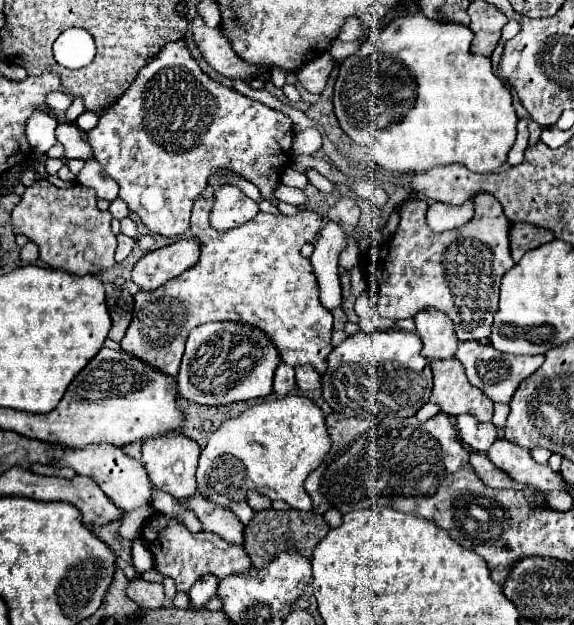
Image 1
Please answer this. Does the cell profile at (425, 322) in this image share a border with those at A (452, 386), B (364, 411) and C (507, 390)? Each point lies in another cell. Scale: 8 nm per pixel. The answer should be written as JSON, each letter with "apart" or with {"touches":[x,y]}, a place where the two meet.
{"A":{"touches":[442,358]},"B":{"touches":[420,348]},"C":{"touches":[456,349]}}

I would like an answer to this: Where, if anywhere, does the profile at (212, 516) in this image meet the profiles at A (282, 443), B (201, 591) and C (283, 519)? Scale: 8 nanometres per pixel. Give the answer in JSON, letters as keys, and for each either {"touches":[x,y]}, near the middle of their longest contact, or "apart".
{"A":{"touches":[212,501]},"B":"apart","C":{"touches":[243,535]}}

